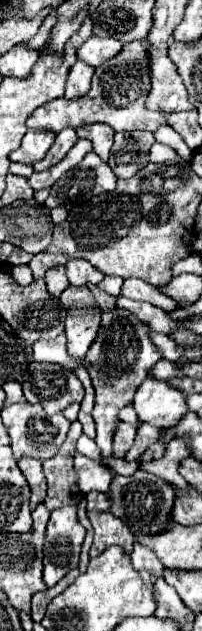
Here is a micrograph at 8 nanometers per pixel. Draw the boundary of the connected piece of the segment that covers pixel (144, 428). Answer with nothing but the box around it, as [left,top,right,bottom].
[130,425,162,461]

